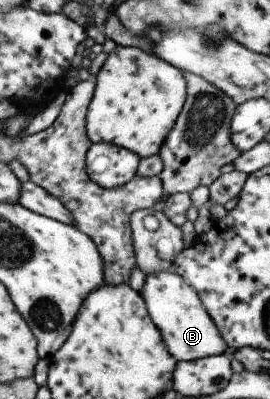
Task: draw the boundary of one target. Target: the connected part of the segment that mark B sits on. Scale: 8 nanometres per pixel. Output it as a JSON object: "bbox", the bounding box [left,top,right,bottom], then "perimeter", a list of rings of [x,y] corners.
{"bbox":[140,270,228,362],"perimeter":[[[166,270],[145,276],[140,295],[149,318],[176,362],[217,356],[228,349],[196,292],[178,274]]]}

